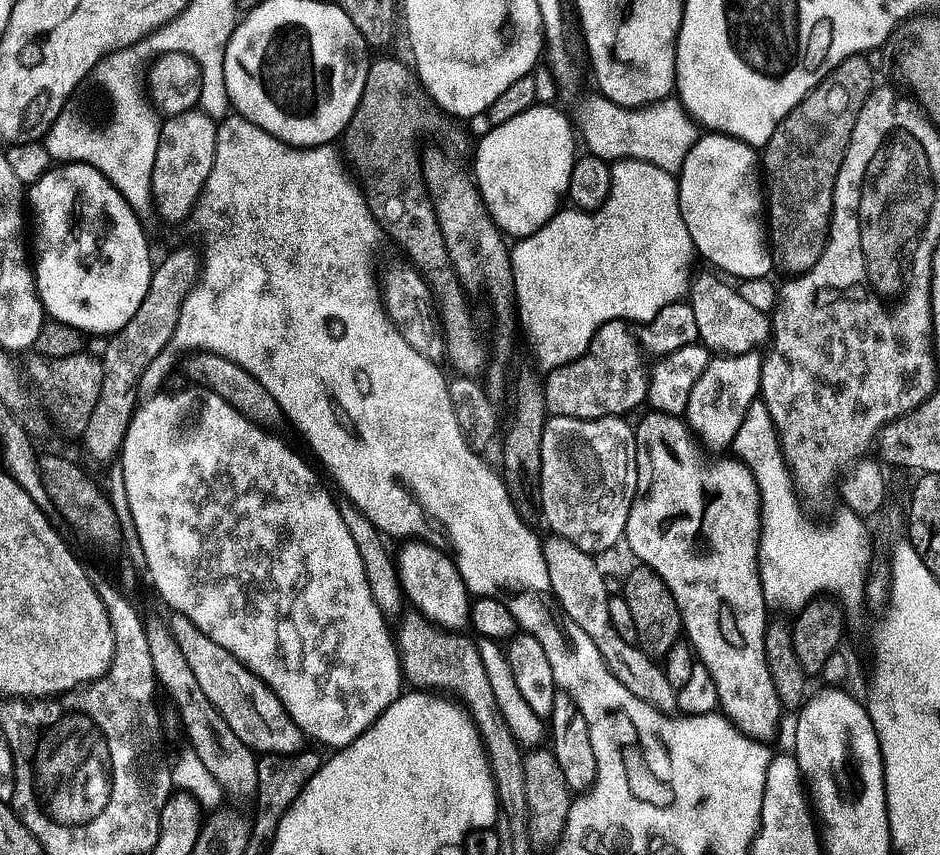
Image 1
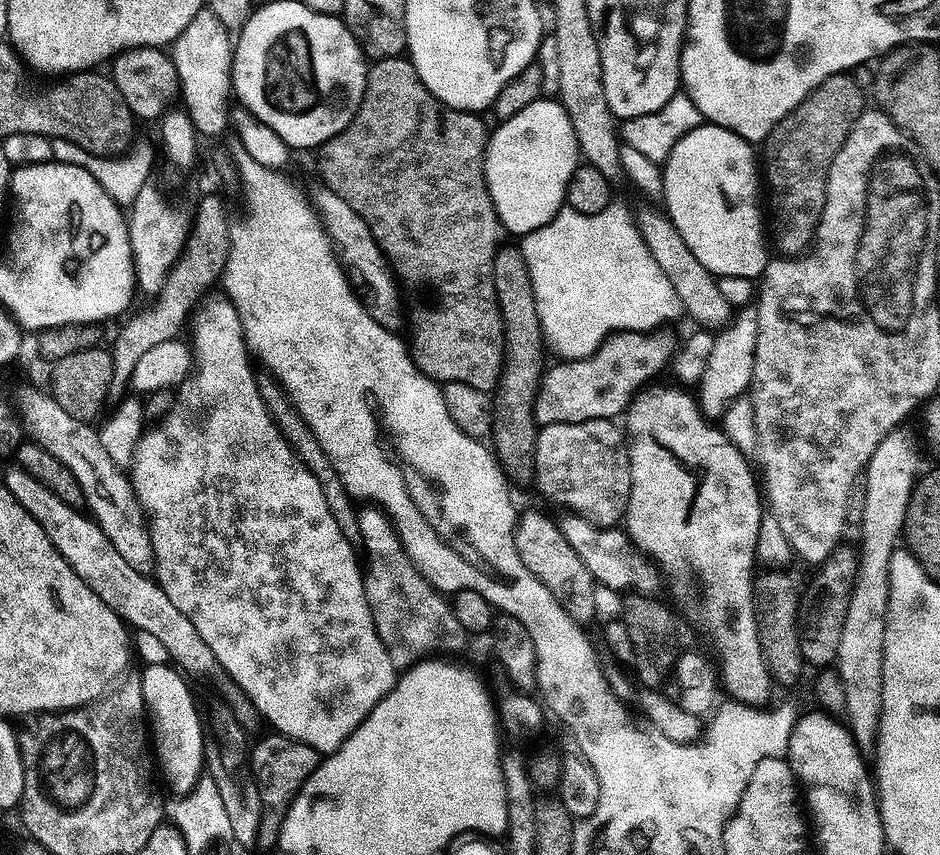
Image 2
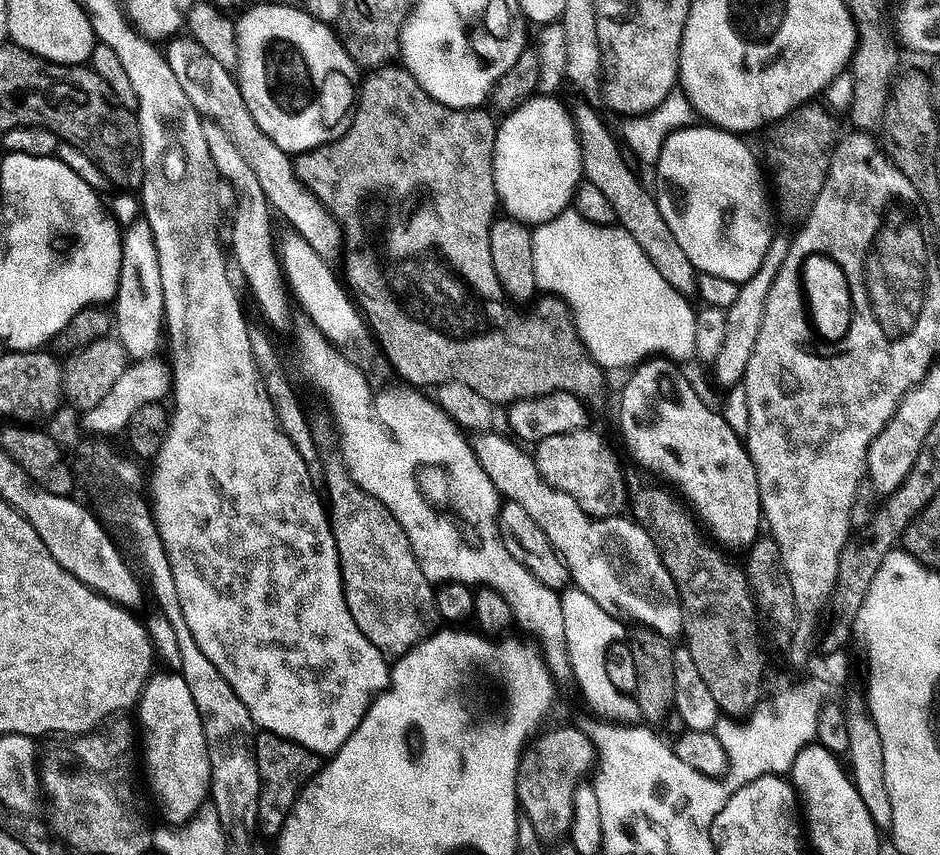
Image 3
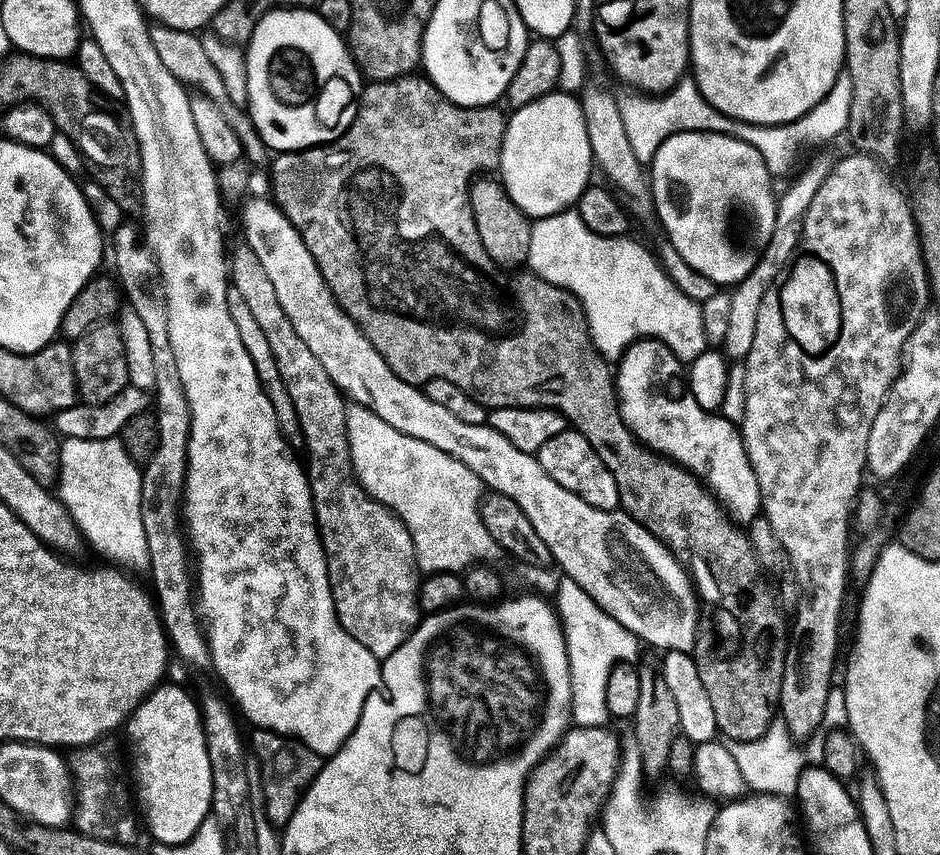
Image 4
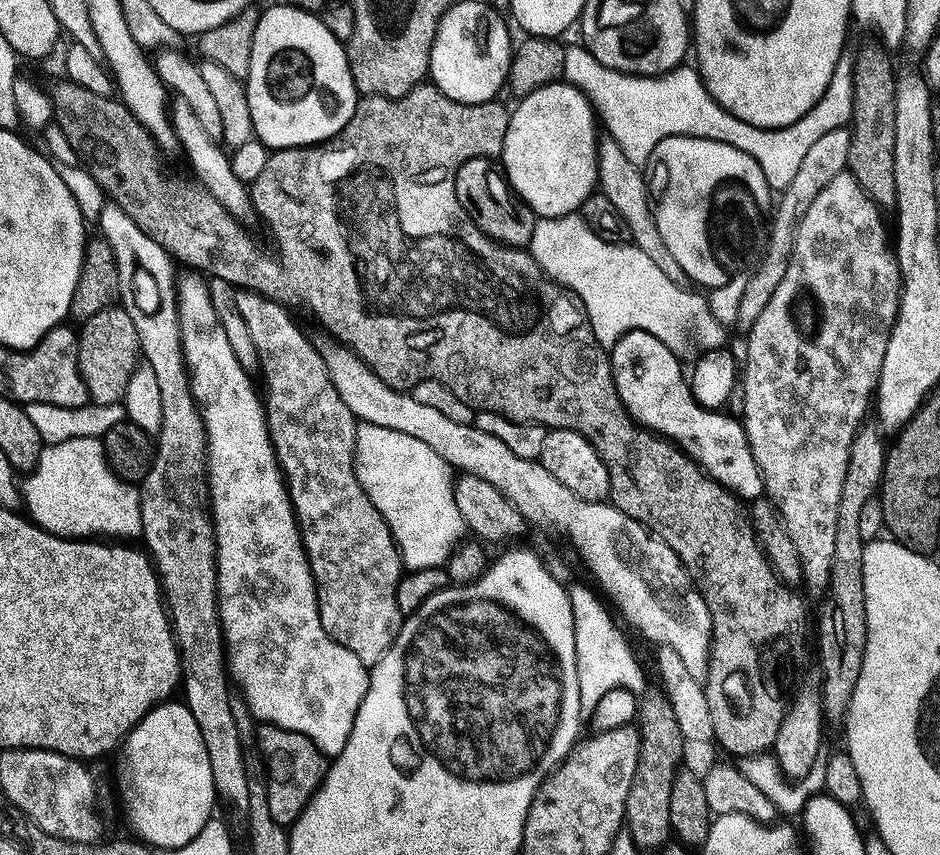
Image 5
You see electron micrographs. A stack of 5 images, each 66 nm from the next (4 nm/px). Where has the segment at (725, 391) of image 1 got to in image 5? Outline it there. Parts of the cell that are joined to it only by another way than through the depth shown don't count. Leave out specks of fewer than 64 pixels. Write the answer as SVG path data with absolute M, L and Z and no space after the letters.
M839 128L826 134L806 154L802 167L798 170L798 175L794 182L790 184L787 190L781 195L781 200L774 224L770 226L770 233L765 247L763 258L757 267L757 270L751 275L746 294L742 298L739 310L737 329L741 333L747 334L752 331L758 318L769 304L774 296L774 291L782 284L782 279L786 278L786 272L789 270L789 262L792 261L794 246L796 245L798 230L800 229L802 218L806 216L807 211L813 206L818 195L844 171L847 171L849 154L852 152L852 134L849 129Z

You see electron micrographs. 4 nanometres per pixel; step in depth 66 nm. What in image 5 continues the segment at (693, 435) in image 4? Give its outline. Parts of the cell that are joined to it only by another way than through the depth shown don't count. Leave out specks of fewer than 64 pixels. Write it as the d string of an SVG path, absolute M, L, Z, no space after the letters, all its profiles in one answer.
M627 332L617 344L611 345L612 376L616 379L616 392L622 398L626 410L640 427L680 445L681 450L695 464L699 464L733 496L744 502L761 499L765 495L764 475L761 474L758 462L750 450L748 431L737 417L723 411L708 411L696 404L692 385L686 379L686 372L684 376L684 368L676 356L679 355L673 349L667 348L659 338L649 332Z

